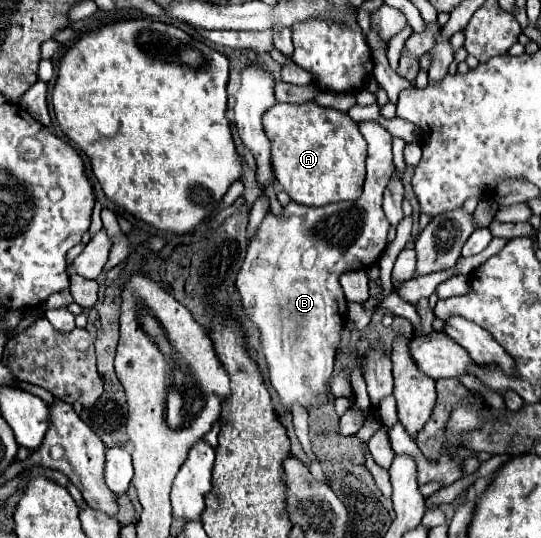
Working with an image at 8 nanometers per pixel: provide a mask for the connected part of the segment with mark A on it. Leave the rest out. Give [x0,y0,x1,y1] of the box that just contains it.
[263,104,367,206]

